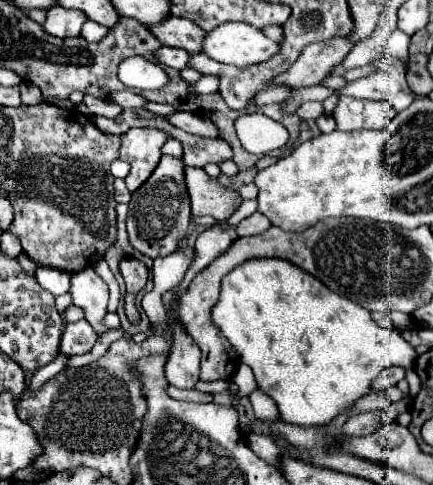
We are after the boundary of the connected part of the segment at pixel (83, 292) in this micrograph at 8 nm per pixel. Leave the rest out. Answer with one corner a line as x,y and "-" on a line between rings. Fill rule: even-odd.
85,267
77,273
71,273
69,293
73,297
73,305
85,311
85,319
93,325
97,335
105,333
107,329
101,325
101,317
107,313
109,291
105,281
97,277
93,267

